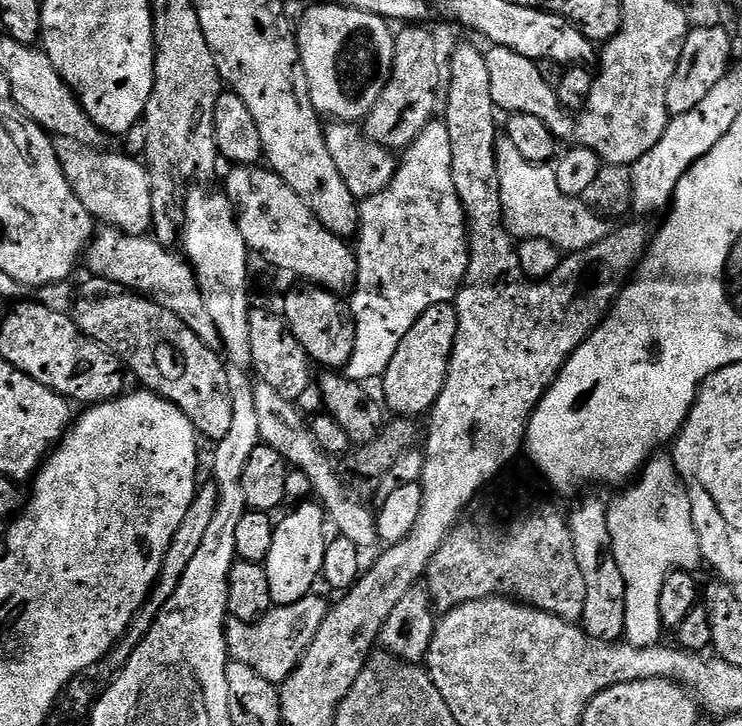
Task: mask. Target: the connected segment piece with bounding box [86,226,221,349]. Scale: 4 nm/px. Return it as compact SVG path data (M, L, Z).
M104 226L93 235L92 243L86 249L86 264L88 260L88 268L92 271L89 273L93 277L109 280L127 288L129 292L147 296L158 306L182 318L182 322L186 322L186 326L190 326L190 330L194 330L194 334L198 334L206 346L219 349L221 342L218 326L214 326L213 316L206 310L206 301L192 273L192 265L179 255L176 257L176 254L173 249L163 248L151 235L135 236Z

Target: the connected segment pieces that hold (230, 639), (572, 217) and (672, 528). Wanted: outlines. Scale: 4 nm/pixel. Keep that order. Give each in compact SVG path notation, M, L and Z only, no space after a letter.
M309 594L298 602L275 605L257 624L229 619L224 625L229 657L250 666L254 674L262 674L266 682L277 686L283 684L285 678L300 665L300 659L310 642L314 642L314 634L318 634L318 626L322 626L328 612L329 605L316 595Z
M497 139L496 165L500 179L500 201L504 211L504 226L509 237L517 241L530 238L546 238L554 242L561 253L581 252L598 243L610 231L609 221L596 216L587 208L583 199L562 194L558 190L555 167L547 164L531 164L518 154L514 142Z
M653 455L639 475L621 492L624 493L614 497L608 504L608 525L614 546L614 558L618 558L618 570L622 570L622 578L626 578L626 626L623 639L635 648L651 648L661 643L658 594L662 594L662 582L666 582L671 572L696 570L696 567L702 564L698 530L694 530L688 488L678 474L671 455Z

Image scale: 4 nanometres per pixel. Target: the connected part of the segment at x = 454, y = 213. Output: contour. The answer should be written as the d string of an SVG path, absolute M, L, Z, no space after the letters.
M433 119L432 123L426 126L426 130L422 130L422 134L418 134L418 138L413 144L403 149L396 165L394 178L388 183L386 190L374 194L369 200L360 204L360 226L356 242L354 251L358 262L358 278L356 279L356 287L350 296L352 318L356 321L356 345L354 346L354 354L350 354L350 362L344 365L342 372L349 380L379 381L384 375L390 358L394 358L394 350L398 350L402 338L406 338L406 334L410 334L410 326L414 326L414 322L418 322L418 318L422 318L422 314L426 314L426 310L430 310L430 306L452 304L455 301L456 293L460 291L460 284L464 281L464 275L468 269L468 222L464 218L464 207L458 198L458 190L454 190L452 147L448 137L448 127L444 125L443 119Z

